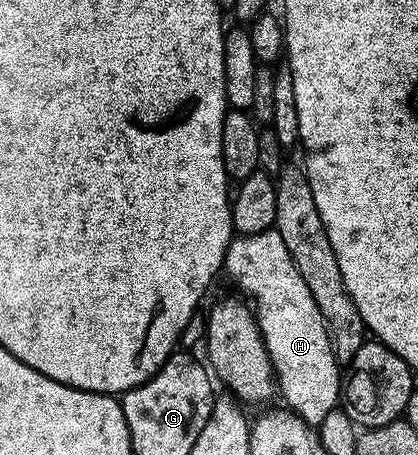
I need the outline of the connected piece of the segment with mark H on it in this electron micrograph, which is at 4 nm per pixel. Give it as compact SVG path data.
M270 227L262 234L233 239L224 255L223 271L245 292L245 297L252 296L256 321L272 359L284 404L308 425L320 425L322 418L341 403L342 368L332 352L328 326L295 268L282 236L275 227Z

